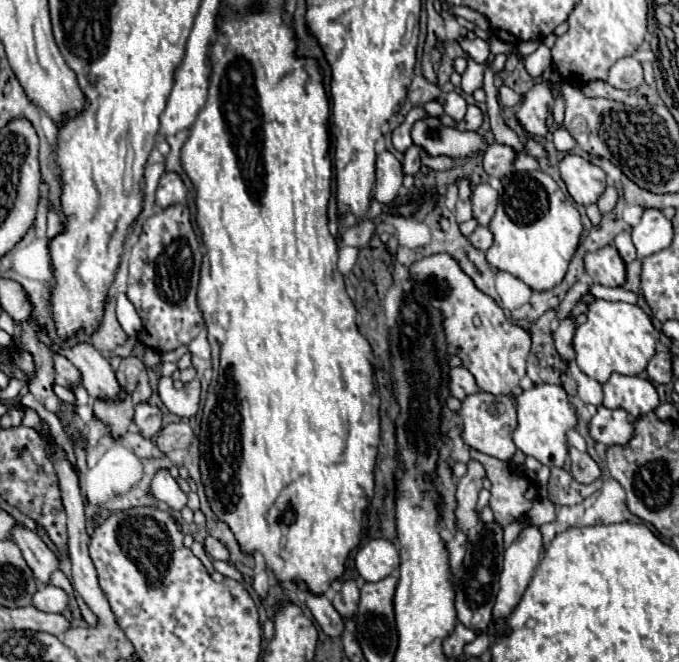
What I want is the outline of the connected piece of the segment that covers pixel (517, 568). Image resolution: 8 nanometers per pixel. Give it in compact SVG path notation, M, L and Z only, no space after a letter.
M527 525L517 539L507 547L503 571L501 571L501 591L493 607L493 617L509 615L519 603L531 575L539 563L543 551L543 535L539 527Z

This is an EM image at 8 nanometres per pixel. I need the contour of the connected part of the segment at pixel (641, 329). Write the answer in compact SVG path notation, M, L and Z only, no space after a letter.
M595 299L587 305L587 321L575 329L573 347L577 353L577 365L583 373L605 383L611 373L621 375L637 375L641 373L649 359L655 355L657 331L651 323L651 317L639 307L631 303L599 303L603 299Z

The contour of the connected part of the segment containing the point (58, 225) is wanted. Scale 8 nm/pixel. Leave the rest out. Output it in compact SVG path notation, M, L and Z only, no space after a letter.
M49 211L47 213L47 239L55 237L61 229L63 229L63 221L61 221L59 213L57 211Z

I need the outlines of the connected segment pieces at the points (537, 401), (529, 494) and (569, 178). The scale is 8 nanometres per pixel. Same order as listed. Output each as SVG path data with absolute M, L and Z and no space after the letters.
M533 385L531 389L519 393L517 401L517 427L513 429L513 443L525 455L535 457L545 467L563 467L567 459L567 441L565 433L575 427L577 417L567 401L567 393L559 385Z
M475 449L469 451L473 461L479 461L485 467L487 479L491 481L491 509L497 523L509 525L517 519L521 519L531 503L537 497L537 487L519 475L511 463L499 461L495 457L489 457L485 453L479 453Z
M565 155L559 163L559 175L563 183L567 185L569 195L575 199L579 205L589 205L595 203L597 197L605 191L605 173L591 165L589 161L581 159L579 155Z

